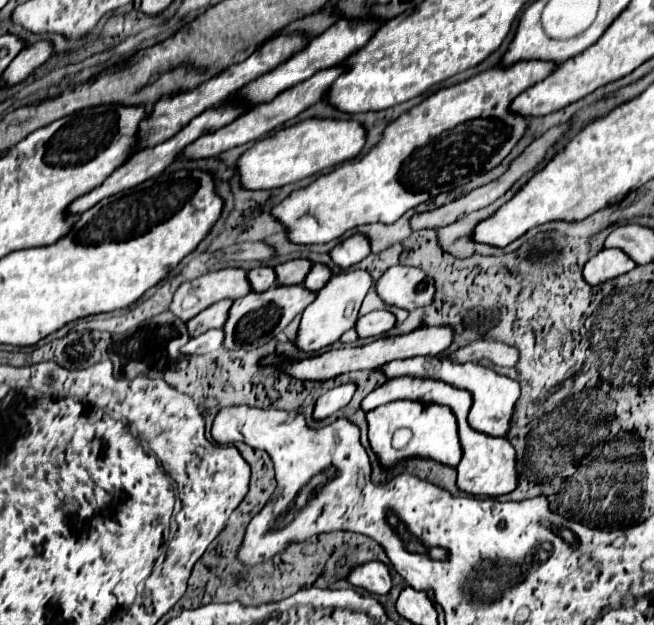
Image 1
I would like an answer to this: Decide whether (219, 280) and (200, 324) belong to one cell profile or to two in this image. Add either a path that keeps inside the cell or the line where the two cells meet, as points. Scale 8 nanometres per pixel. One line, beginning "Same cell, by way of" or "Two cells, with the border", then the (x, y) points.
Two cells, with the border (186, 322), (196, 317), (196, 315), (204, 311), (204, 309), (210, 308), (213, 304), (217, 304), (218, 301), (234, 300)

